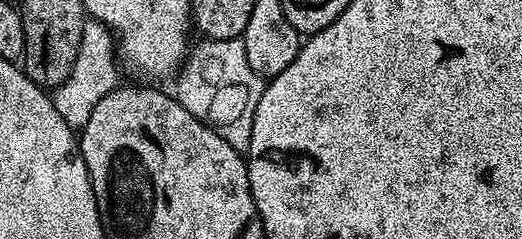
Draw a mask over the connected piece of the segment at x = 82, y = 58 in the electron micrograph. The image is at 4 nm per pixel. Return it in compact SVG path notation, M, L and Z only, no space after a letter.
M89 19L85 23L85 31L81 35L81 47L77 51L77 63L73 63L73 71L69 71L69 79L61 83L53 91L53 100L57 107L57 115L69 123L69 127L81 131L85 123L89 123L89 115L93 115L93 107L105 99L105 95L120 84L117 64L117 41L112 30L99 21Z

